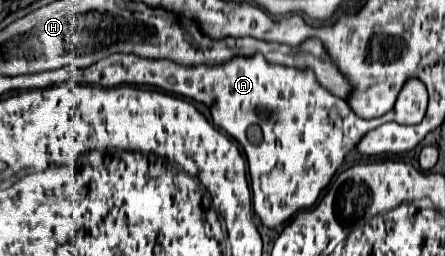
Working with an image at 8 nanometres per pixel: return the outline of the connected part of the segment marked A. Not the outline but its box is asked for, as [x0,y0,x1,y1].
[71,53,427,229]

